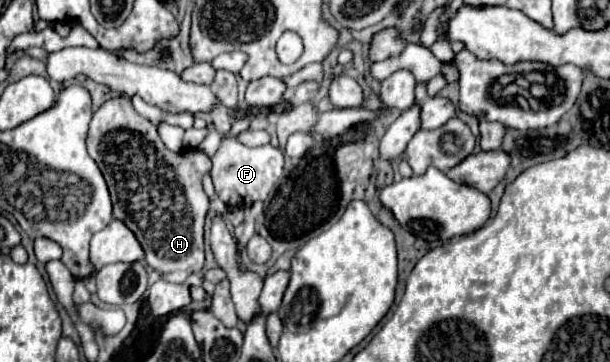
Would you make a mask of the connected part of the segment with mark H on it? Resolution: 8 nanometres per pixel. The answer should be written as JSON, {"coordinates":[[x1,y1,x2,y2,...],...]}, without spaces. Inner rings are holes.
{"coordinates":[[117,96,107,100,91,120,87,134,87,150,97,162,105,176,109,194,113,200,113,216,121,220,139,240,145,250,147,264,159,272,167,282,183,284,193,272,201,272,205,264,203,252,203,226,209,212,209,198,203,192,203,176,211,172,211,158,199,148,183,148,181,152,171,152,159,138,155,126,143,118,131,104,129,98]]}

